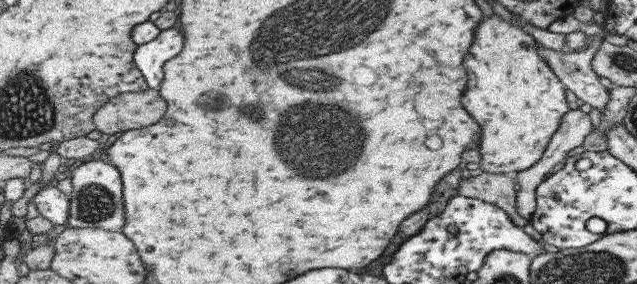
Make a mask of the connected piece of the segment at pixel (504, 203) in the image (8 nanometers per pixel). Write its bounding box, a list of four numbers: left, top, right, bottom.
[458,173,528,228]

